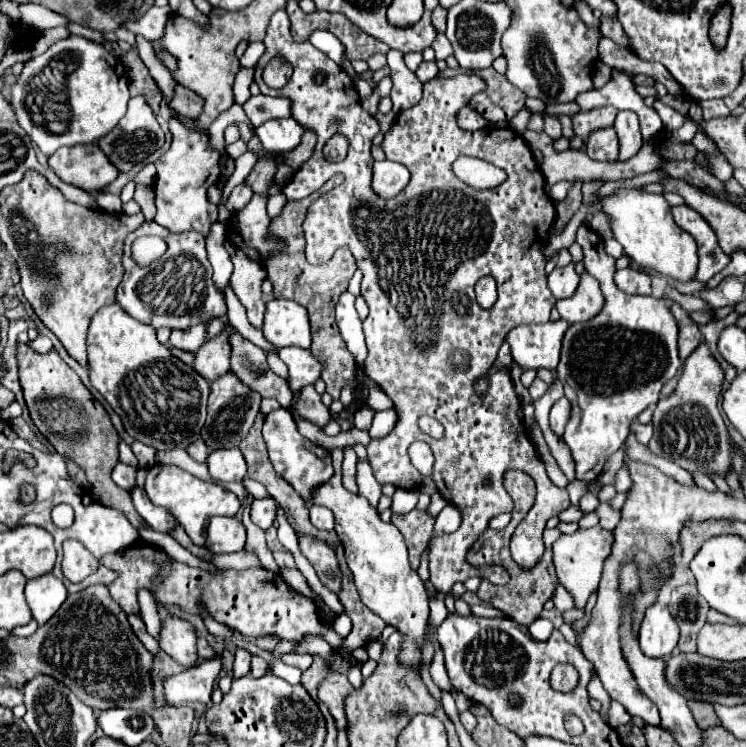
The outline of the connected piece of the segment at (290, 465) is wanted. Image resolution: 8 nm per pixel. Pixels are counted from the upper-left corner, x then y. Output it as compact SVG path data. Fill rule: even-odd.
M277 409L265 417L263 423L263 437L269 449L269 459L275 467L275 471L287 479L293 489L305 499L305 495L311 495L315 487L329 481L333 477L333 465L331 465L331 453L323 447L317 447L309 439L305 439L293 421L293 415L287 409Z

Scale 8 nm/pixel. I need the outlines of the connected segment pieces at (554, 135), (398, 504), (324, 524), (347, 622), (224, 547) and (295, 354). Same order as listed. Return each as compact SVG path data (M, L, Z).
M543 117L545 119L545 125L543 125L543 131L551 137L551 139L561 139L561 123L557 117Z
M397 489L393 495L393 513L405 514L414 509L418 503L421 491L419 489Z
M311 505L311 523L317 527L317 529L323 529L323 531L331 531L333 529L333 513L325 507L317 507L317 505Z
M343 613L343 615L339 615L337 619L335 619L335 623L333 623L333 629L341 635L341 637L347 637L349 633L351 633L351 619Z
M213 517L207 527L205 547L211 553L235 553L245 545L247 533L239 519L235 517Z
M283 347L279 349L279 357L289 367L291 391L299 391L305 385L313 385L321 377L321 363L309 349Z

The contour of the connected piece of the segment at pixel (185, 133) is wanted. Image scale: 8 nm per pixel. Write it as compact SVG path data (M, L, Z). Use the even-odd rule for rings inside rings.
M175 119L169 121L169 129L173 133L171 149L155 161L155 221L171 233L197 231L207 237L211 233L211 225L217 221L217 205L211 205L211 201L207 199L207 189L221 179L219 155L209 149L209 139L205 133L197 133L187 127L177 127Z

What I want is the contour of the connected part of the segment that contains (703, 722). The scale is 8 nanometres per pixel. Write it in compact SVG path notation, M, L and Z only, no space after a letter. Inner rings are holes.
M689 701L689 709L697 721L697 725L701 729L709 729L713 725L719 723L715 711L713 711L713 705L711 703L703 703L703 701Z

